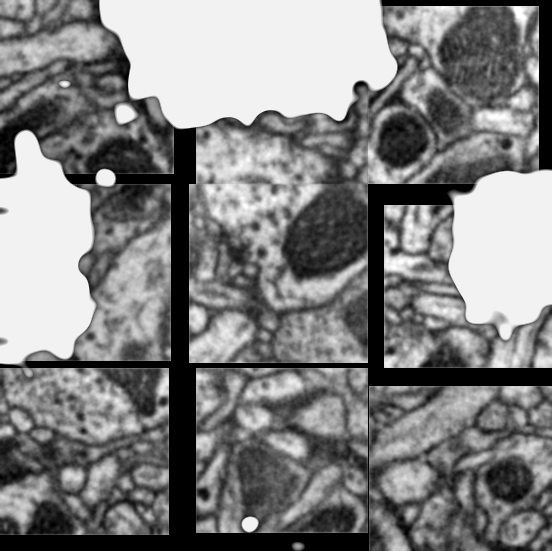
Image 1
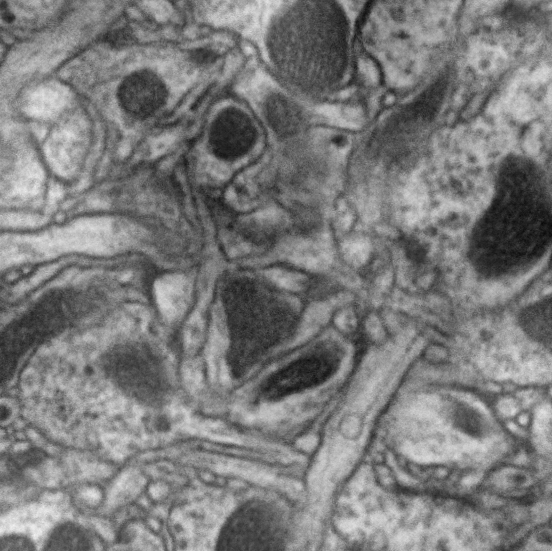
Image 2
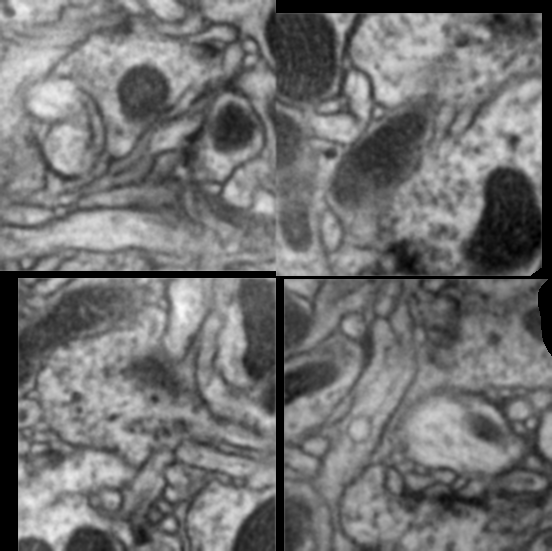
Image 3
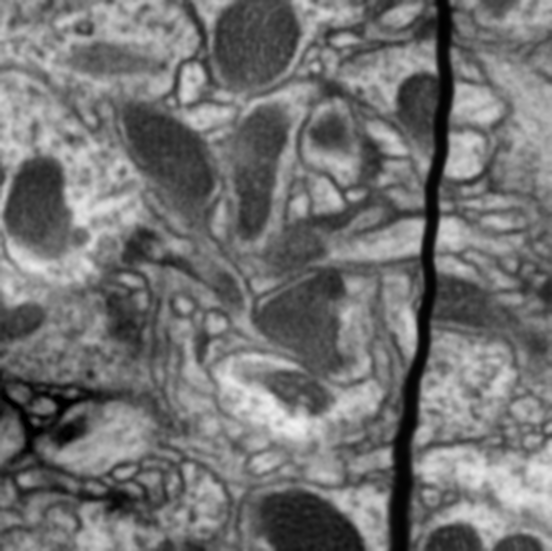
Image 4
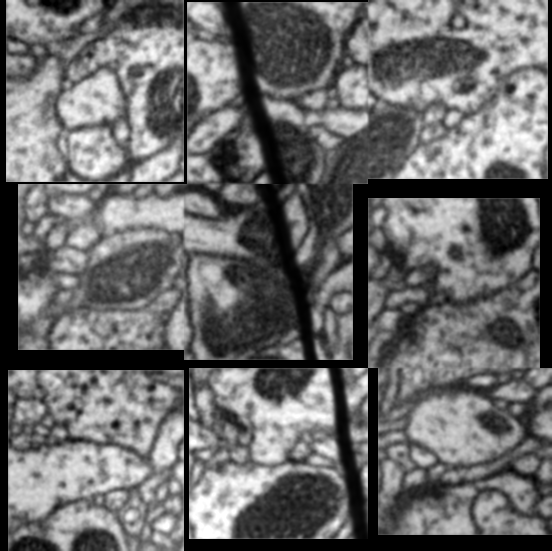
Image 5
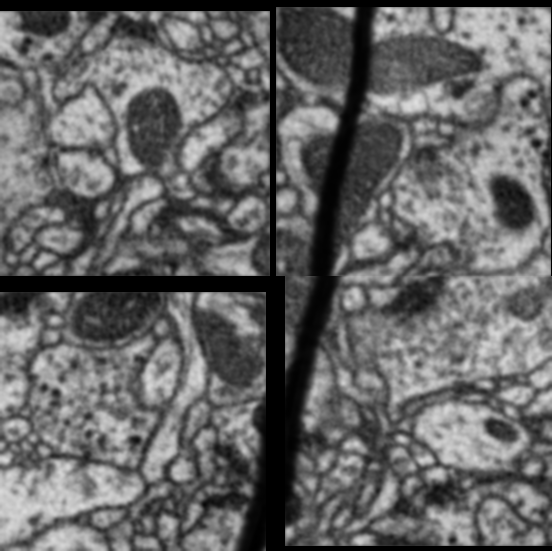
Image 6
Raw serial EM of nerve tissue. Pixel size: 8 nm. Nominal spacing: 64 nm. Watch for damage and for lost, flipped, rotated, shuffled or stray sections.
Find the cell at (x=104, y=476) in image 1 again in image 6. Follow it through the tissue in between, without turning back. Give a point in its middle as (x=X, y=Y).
(x=165, y=448)

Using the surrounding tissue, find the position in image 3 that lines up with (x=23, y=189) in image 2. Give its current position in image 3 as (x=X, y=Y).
(x=23, y=184)

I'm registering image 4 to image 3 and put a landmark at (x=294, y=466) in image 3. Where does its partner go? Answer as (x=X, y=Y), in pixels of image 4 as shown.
(x=279, y=464)

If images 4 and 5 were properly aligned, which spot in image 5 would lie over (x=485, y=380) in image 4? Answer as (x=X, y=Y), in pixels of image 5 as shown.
(x=67, y=381)

